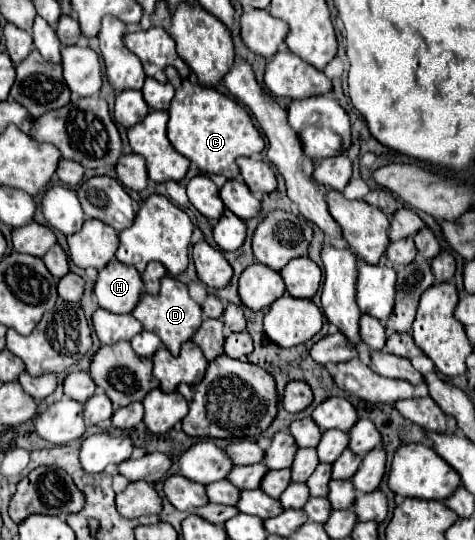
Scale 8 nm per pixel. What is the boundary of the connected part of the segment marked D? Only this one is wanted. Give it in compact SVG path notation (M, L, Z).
M167 276L161 280L161 292L157 296L145 294L137 304L137 308L133 310L133 316L143 324L145 330L155 332L173 356L179 356L181 344L191 340L191 336L201 326L201 306L189 296L187 286L183 282Z

